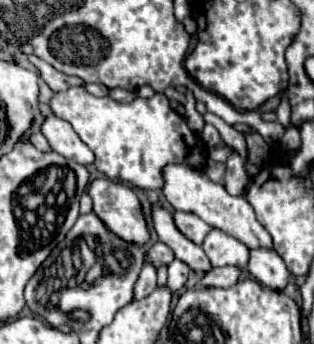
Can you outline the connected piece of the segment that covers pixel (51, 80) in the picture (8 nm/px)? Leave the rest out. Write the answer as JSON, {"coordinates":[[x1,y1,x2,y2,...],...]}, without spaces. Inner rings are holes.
{"coordinates":[[30,54,28,56,28,60,38,68,38,72,40,72,40,78,54,90,54,92,58,92,58,90,68,90,68,88,72,88,72,86,78,86,78,84,84,84,80,78,70,78,70,76,66,76,66,74,62,74,62,72,58,72,54,66,50,66,48,62,44,62,44,60,40,60,38,56,34,56,34,54]]}

